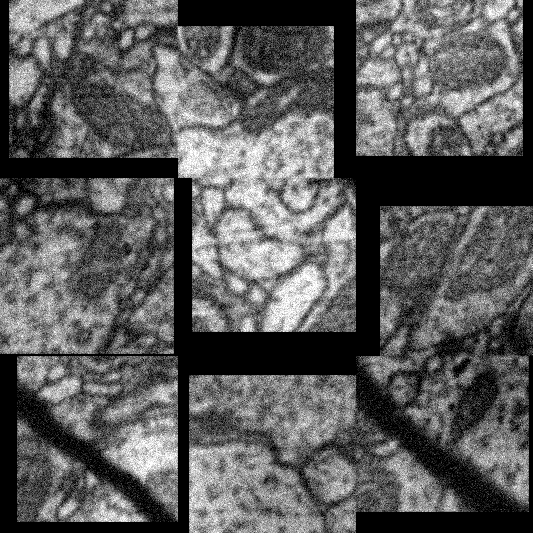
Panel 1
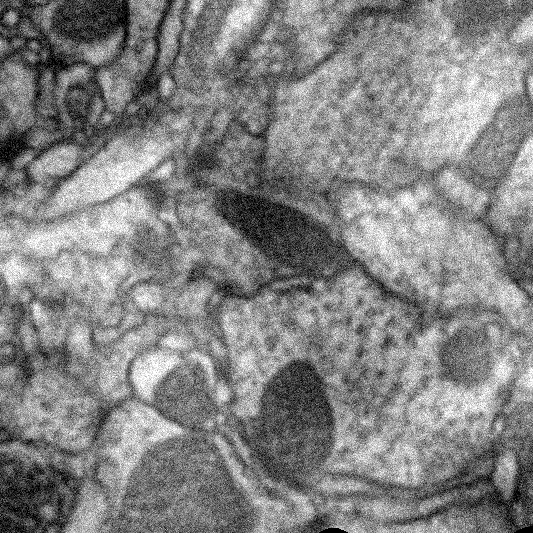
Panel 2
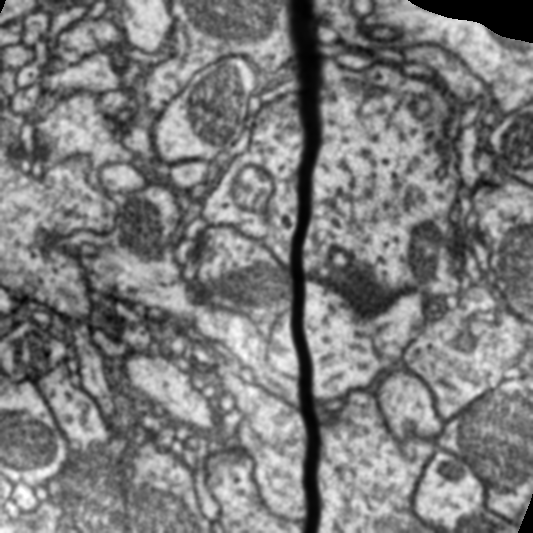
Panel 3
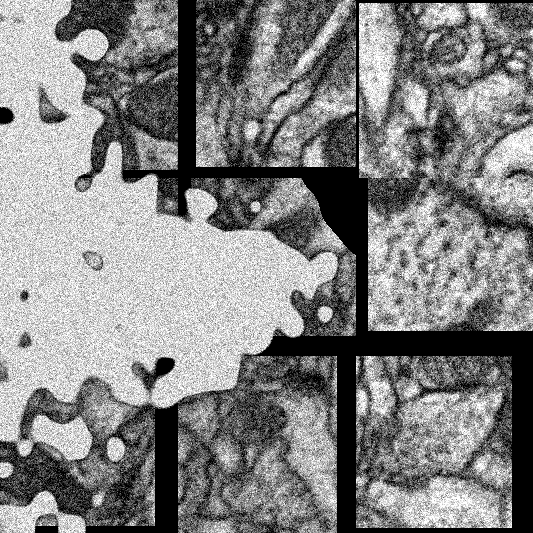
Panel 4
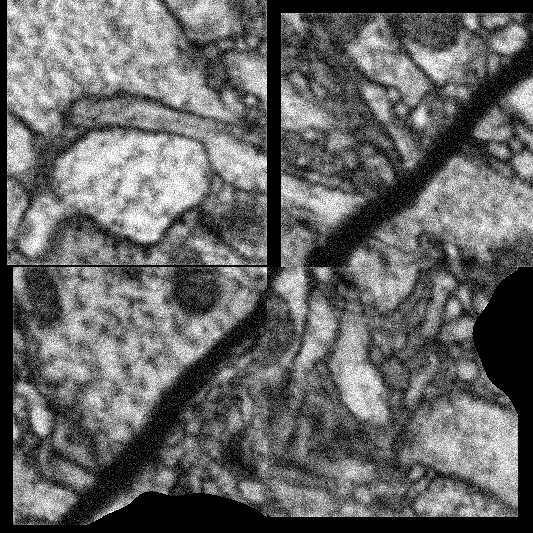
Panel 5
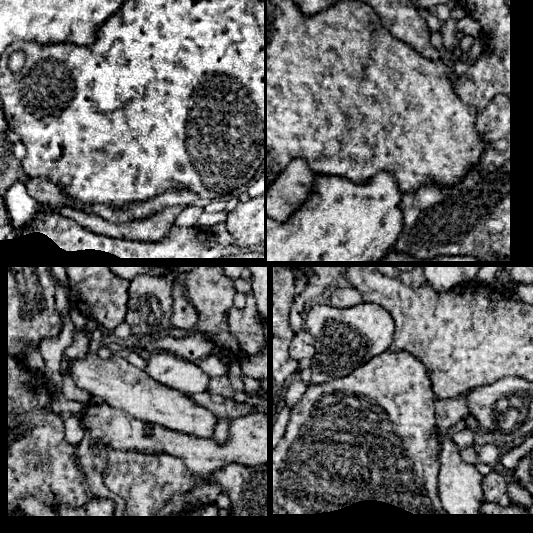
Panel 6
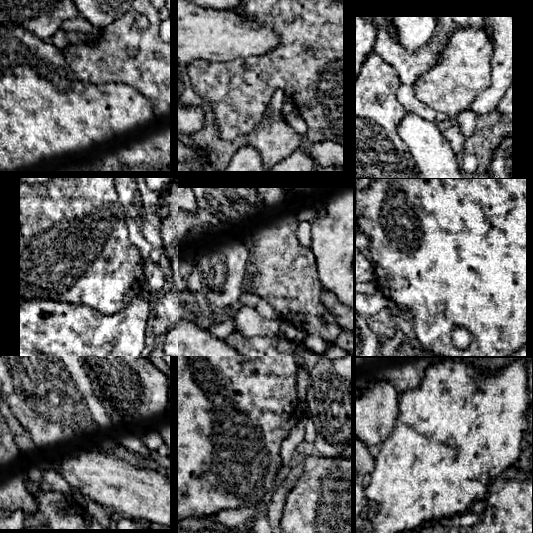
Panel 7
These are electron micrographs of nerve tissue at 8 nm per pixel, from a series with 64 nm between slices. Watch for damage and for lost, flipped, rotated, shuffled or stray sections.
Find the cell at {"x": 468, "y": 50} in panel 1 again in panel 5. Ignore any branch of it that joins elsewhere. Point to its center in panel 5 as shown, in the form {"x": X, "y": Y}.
{"x": 424, "y": 18}

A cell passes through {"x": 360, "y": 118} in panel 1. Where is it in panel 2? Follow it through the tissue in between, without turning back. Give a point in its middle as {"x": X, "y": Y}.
{"x": 15, "y": 82}

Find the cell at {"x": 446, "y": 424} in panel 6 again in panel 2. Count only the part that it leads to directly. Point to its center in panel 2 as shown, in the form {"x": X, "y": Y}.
{"x": 83, "y": 465}

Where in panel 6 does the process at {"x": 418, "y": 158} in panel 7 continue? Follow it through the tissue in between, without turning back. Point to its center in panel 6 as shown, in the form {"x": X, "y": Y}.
{"x": 461, "y": 489}

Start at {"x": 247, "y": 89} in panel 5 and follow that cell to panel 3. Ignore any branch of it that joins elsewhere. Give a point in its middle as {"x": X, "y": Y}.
{"x": 161, "y": 380}

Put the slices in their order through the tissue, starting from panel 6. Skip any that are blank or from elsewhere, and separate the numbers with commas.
6, 2, 4, 7, 1, 3, 5

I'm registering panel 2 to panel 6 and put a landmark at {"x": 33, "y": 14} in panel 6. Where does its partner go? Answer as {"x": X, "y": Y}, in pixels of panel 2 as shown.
{"x": 472, "y": 289}

